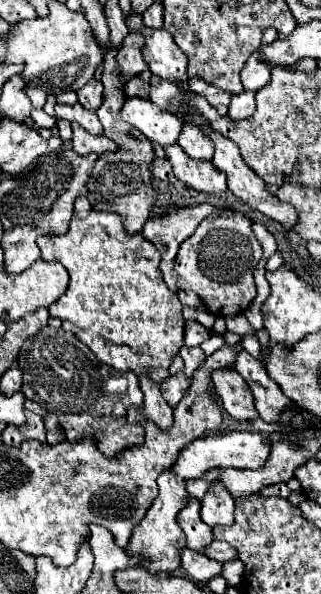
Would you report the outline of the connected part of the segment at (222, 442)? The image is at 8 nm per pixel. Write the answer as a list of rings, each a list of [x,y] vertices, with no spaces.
[[[229,432],[223,436],[207,436],[207,438],[199,438],[199,440],[187,444],[179,452],[179,460],[175,462],[173,470],[181,478],[201,478],[207,470],[217,468],[217,466],[259,470],[261,466],[265,466],[267,458],[269,458],[269,450],[271,450],[271,446],[267,446],[263,442],[261,434],[257,434],[257,432]]]

